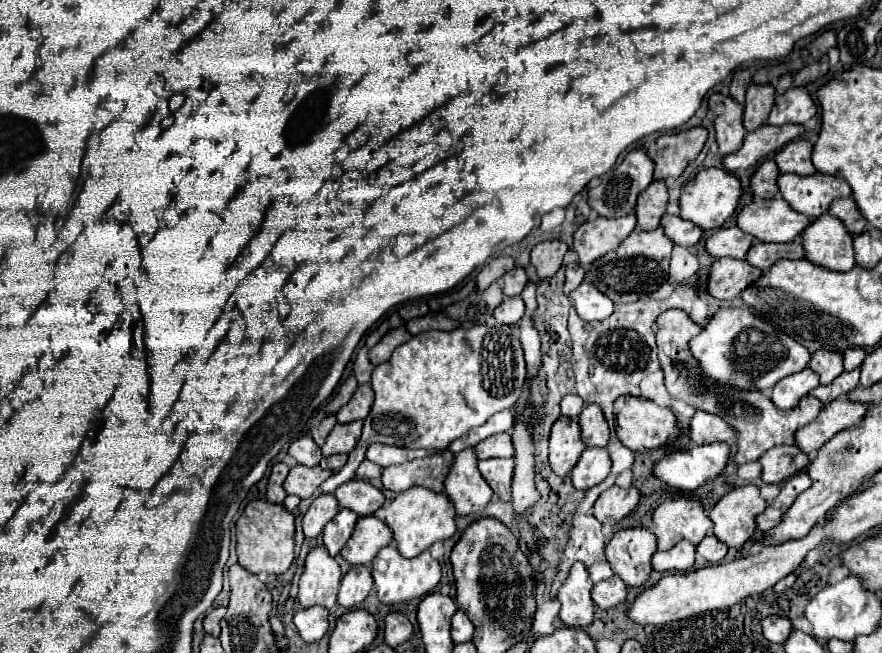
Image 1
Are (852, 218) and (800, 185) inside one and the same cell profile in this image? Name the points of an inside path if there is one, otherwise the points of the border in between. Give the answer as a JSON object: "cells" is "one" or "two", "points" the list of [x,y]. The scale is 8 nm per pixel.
{"cells":"two","points":[[828,213],[831,204],[835,200],[838,200],[839,198],[852,197]]}

